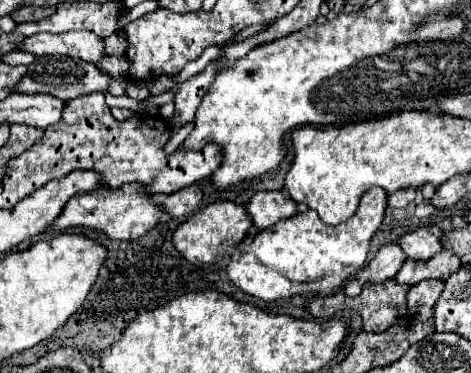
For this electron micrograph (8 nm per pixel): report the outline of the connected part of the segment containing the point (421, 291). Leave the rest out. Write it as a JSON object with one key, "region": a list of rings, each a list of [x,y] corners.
{"region":[[[419,282],[407,292],[407,308],[415,320],[429,320],[433,316],[433,306],[443,292],[443,282]]]}

